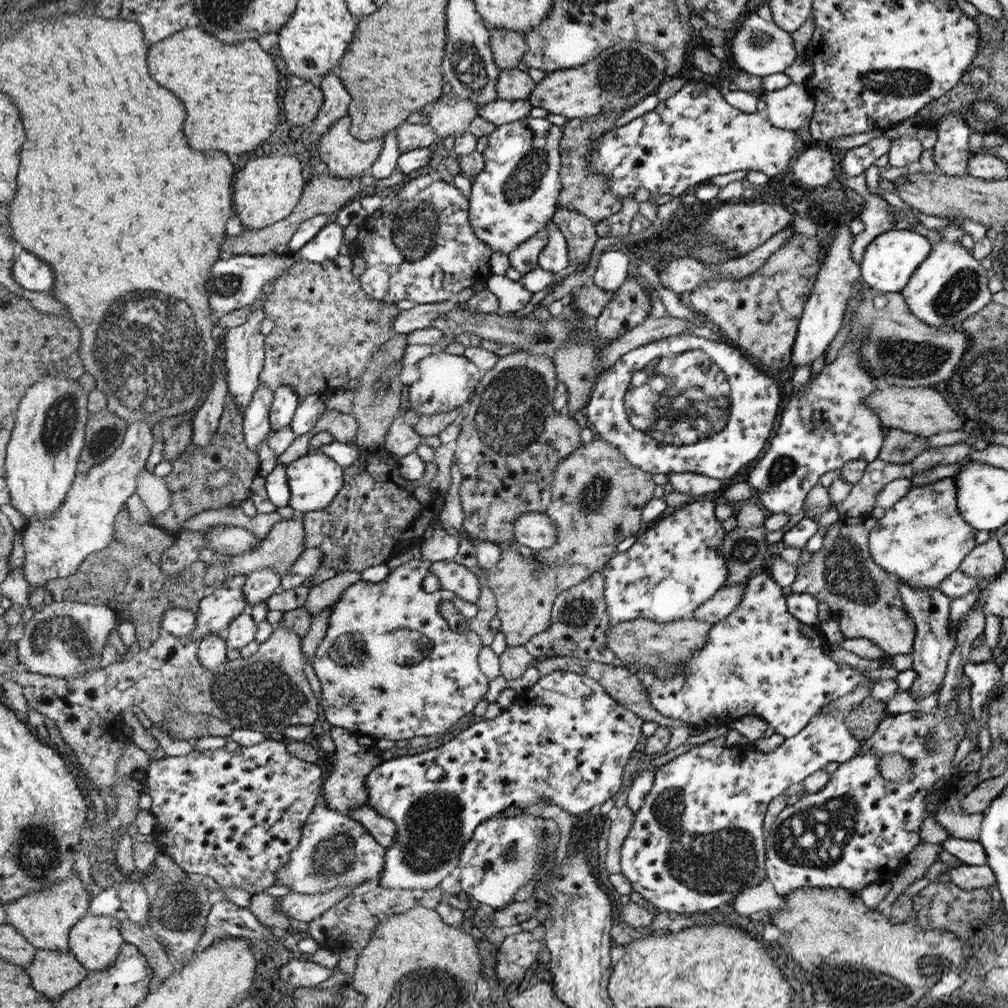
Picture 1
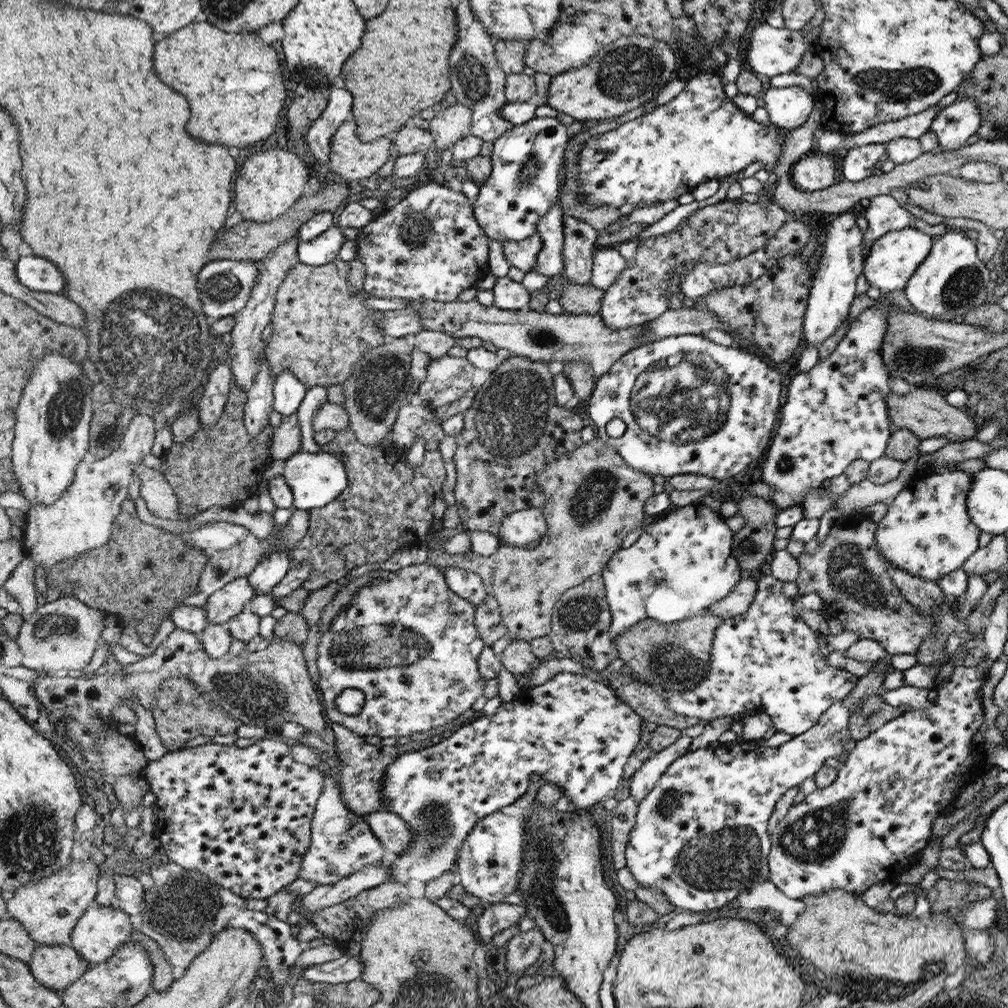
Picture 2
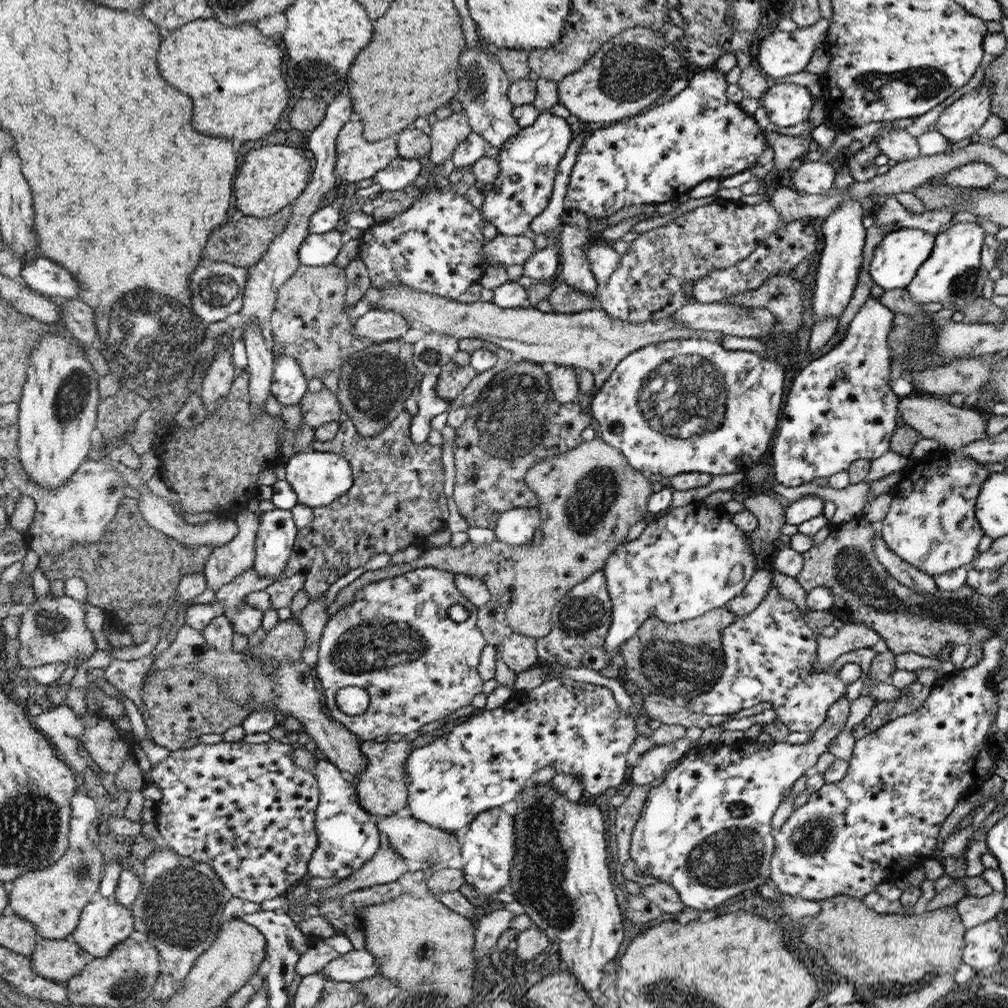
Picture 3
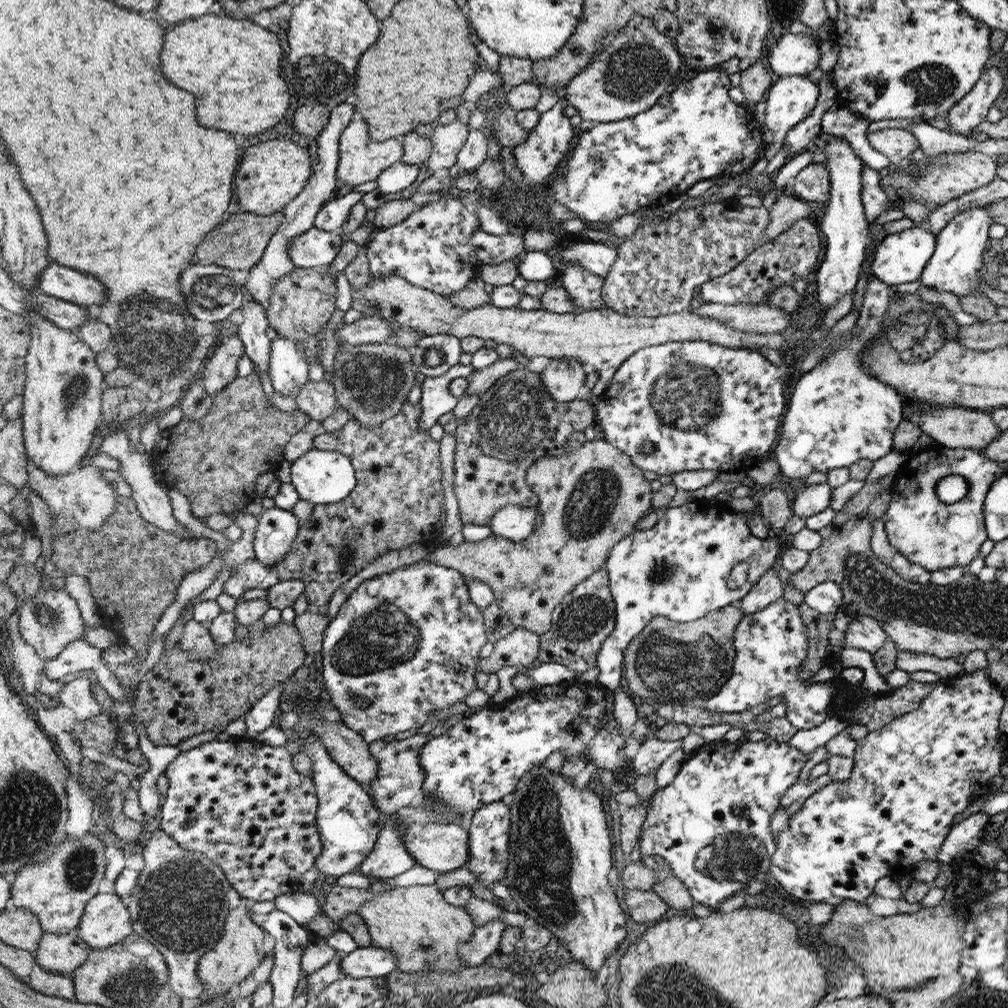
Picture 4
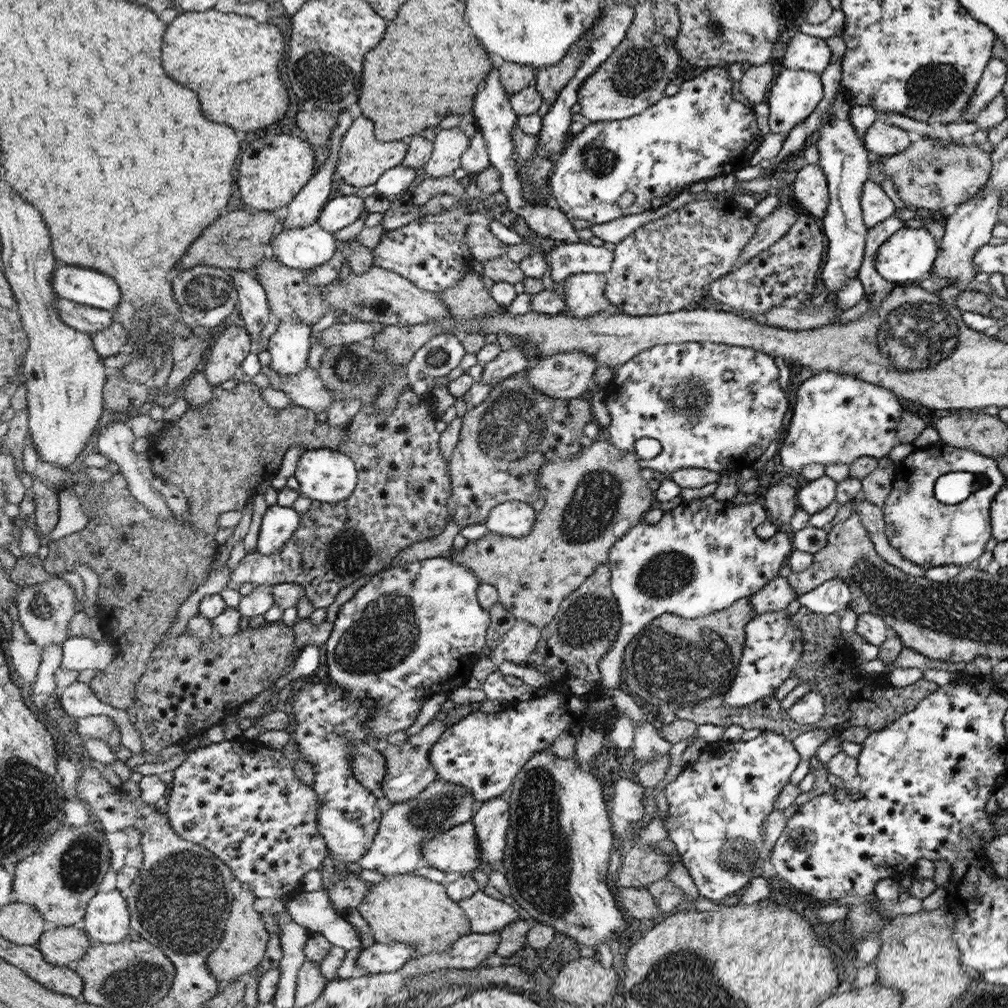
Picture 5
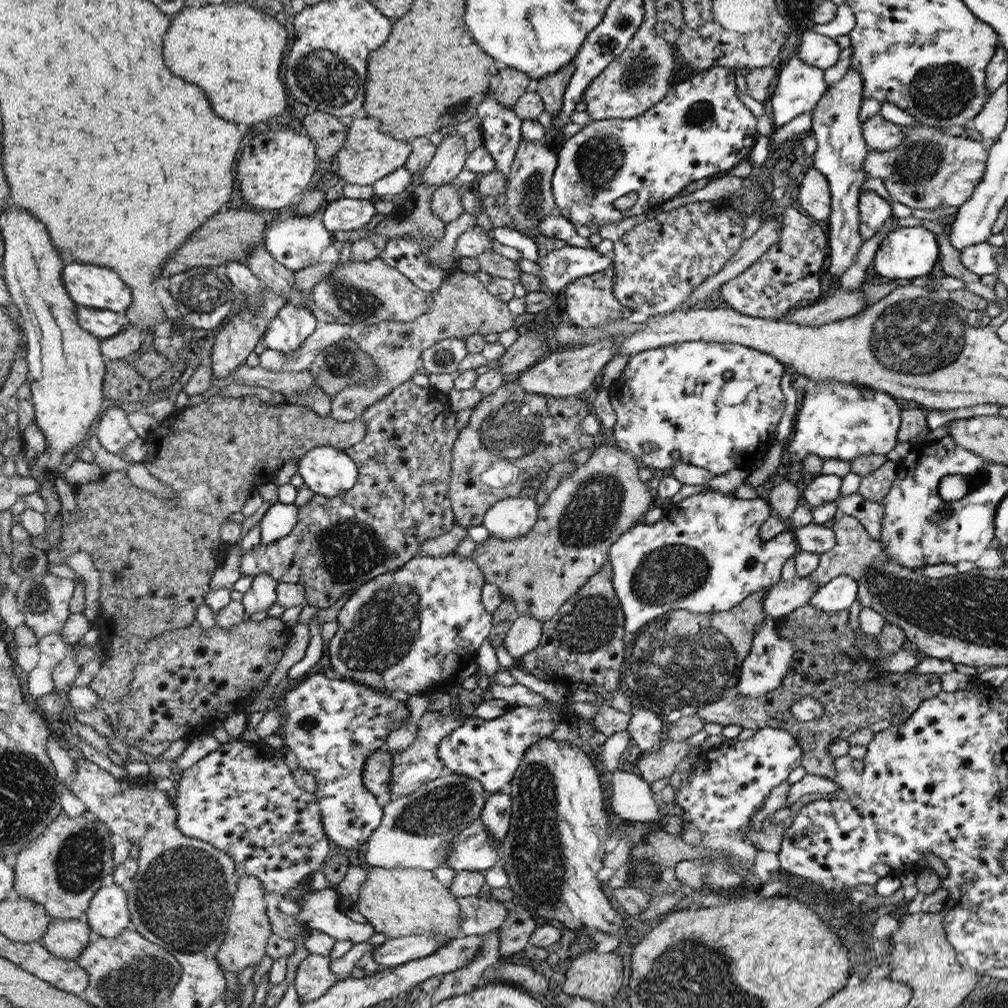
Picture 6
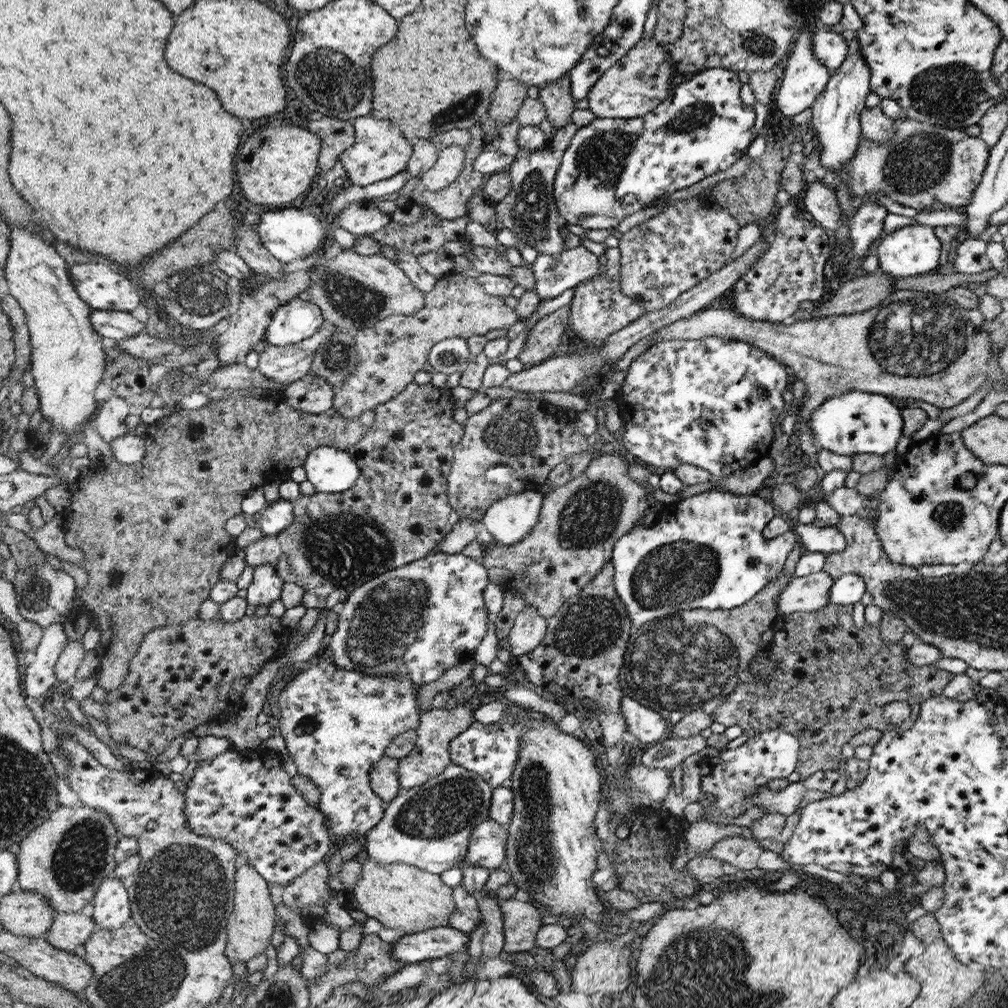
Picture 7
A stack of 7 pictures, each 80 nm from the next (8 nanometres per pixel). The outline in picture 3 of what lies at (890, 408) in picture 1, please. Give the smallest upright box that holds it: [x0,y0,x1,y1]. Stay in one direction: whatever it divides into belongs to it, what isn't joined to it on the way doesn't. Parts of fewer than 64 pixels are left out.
[899,392,986,451]

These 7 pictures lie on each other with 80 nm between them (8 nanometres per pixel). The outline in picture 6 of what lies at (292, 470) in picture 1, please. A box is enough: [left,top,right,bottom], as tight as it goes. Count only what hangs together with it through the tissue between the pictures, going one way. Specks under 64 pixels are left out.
[297,447,360,499]

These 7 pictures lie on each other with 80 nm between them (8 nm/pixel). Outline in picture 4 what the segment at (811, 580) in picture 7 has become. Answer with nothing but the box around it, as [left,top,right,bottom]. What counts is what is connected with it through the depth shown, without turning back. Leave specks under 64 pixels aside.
[737,569,784,616]

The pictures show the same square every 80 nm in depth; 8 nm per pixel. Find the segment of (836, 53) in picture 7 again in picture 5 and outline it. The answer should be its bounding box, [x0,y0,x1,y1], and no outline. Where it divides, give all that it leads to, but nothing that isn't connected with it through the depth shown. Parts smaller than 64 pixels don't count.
[782,33,831,75]

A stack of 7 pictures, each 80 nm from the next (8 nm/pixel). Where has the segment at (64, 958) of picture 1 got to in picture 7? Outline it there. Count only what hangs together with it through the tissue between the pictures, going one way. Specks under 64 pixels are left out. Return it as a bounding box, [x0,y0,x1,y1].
[48,912,97,952]

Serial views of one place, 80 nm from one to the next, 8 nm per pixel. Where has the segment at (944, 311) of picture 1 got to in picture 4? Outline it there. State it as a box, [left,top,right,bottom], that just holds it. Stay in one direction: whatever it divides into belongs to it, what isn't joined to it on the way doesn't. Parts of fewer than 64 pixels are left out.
[921,205,993,299]

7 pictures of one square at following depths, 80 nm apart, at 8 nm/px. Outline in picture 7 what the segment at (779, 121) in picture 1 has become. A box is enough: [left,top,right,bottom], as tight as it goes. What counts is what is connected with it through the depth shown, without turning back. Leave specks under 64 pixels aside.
[775,31,832,119]

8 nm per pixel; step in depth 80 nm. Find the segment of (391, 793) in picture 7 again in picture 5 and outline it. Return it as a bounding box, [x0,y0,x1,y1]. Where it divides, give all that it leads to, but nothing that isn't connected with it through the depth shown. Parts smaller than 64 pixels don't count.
[353,741,386,792]

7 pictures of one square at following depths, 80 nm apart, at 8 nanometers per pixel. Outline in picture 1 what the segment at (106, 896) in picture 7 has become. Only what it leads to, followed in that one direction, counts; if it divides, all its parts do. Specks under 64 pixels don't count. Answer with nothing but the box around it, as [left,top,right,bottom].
[71,914,124,974]

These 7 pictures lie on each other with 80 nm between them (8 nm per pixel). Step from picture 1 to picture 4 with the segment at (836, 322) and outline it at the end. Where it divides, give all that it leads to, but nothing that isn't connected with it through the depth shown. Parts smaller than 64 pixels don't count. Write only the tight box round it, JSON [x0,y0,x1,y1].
[813,137,868,312]

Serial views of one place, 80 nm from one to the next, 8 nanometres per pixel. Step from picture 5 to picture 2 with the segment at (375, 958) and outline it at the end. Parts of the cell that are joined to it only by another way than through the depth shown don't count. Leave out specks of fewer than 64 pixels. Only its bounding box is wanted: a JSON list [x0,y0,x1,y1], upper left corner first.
[300,954,366,986]

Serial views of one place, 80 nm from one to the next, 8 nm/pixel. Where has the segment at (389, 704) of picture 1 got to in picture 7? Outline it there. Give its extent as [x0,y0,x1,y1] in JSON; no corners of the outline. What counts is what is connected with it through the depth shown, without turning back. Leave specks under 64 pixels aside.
[330,552,491,688]

